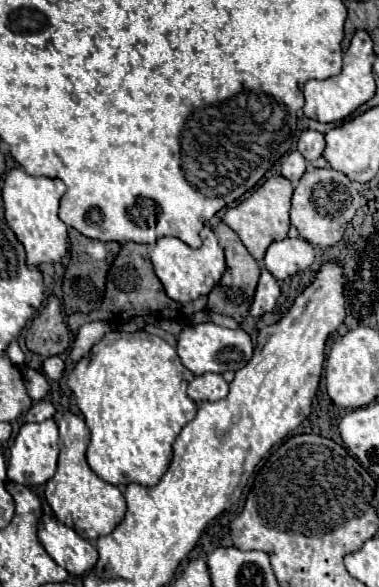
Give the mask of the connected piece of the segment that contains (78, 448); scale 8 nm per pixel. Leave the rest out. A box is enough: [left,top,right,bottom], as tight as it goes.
[45,412,127,542]

